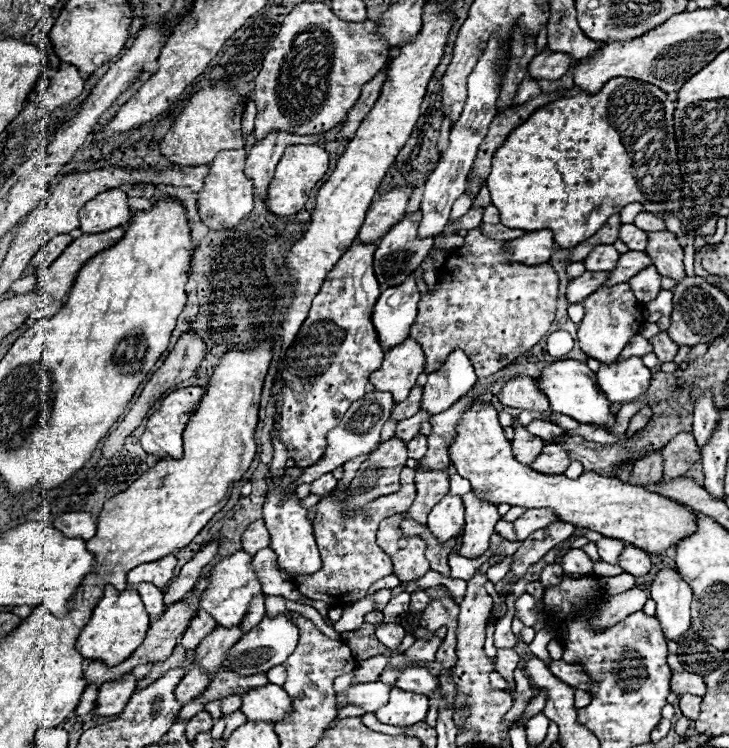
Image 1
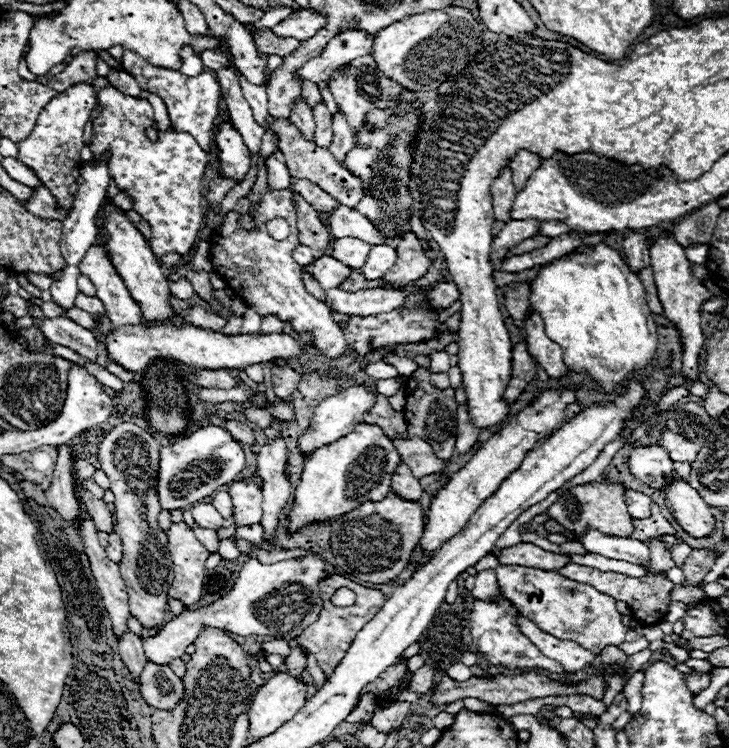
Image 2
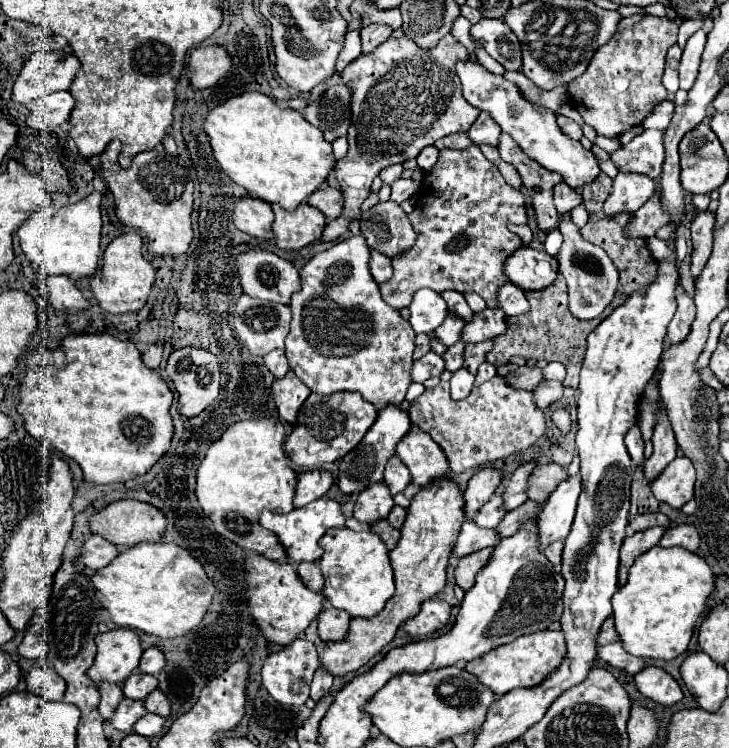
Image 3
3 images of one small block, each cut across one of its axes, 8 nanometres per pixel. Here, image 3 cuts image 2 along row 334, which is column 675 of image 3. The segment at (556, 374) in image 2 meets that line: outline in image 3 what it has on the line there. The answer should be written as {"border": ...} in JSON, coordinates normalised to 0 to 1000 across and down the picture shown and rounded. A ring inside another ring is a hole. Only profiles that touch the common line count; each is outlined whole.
{"border":[[[949,701],[922,703],[922,706],[914,709],[914,714],[905,722],[905,730],[911,730],[911,733],[933,730],[933,733],[941,733],[947,738],[955,738],[957,727],[960,727],[960,717],[957,717],[957,711]]]}

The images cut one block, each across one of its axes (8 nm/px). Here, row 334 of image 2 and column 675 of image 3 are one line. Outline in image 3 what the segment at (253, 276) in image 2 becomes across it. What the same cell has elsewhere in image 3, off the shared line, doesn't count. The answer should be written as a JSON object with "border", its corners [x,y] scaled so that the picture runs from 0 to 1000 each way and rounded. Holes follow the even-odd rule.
{"border":[[[941,393],[930,396],[930,414],[916,436],[916,455],[922,460],[933,460],[938,457],[938,452],[944,449],[947,439],[949,439],[949,428],[955,425],[955,409],[952,401]]]}

